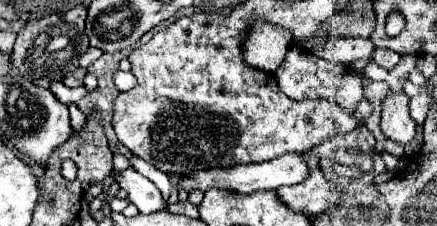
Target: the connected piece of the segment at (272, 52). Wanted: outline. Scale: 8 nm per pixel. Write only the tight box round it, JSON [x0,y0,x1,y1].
[245,20,293,72]

